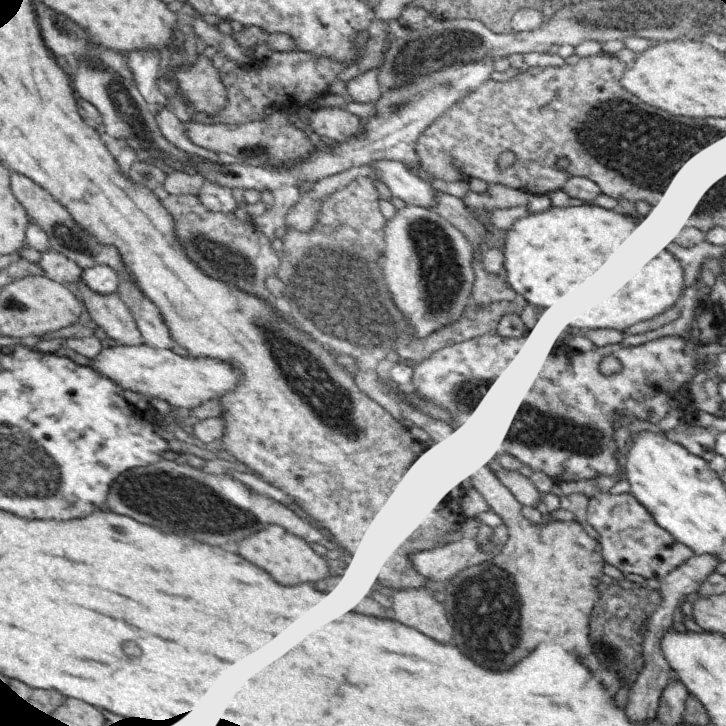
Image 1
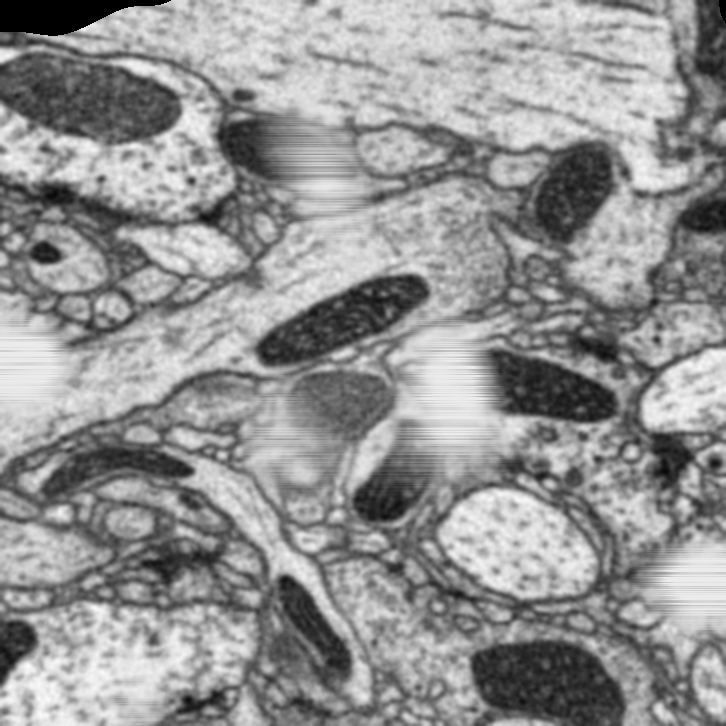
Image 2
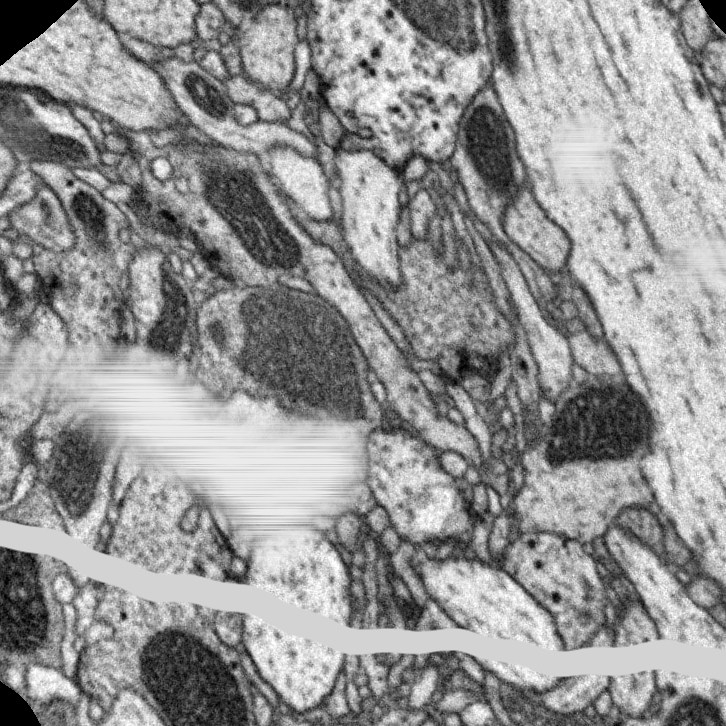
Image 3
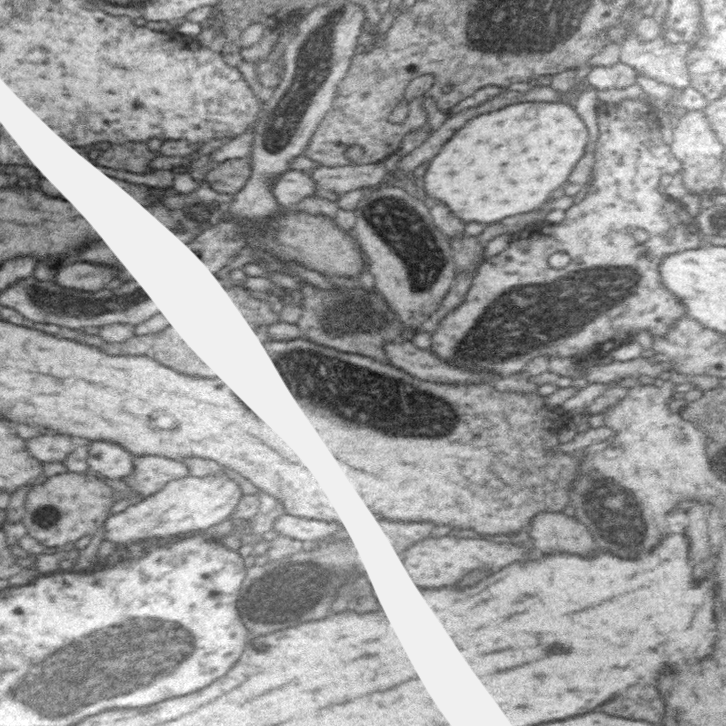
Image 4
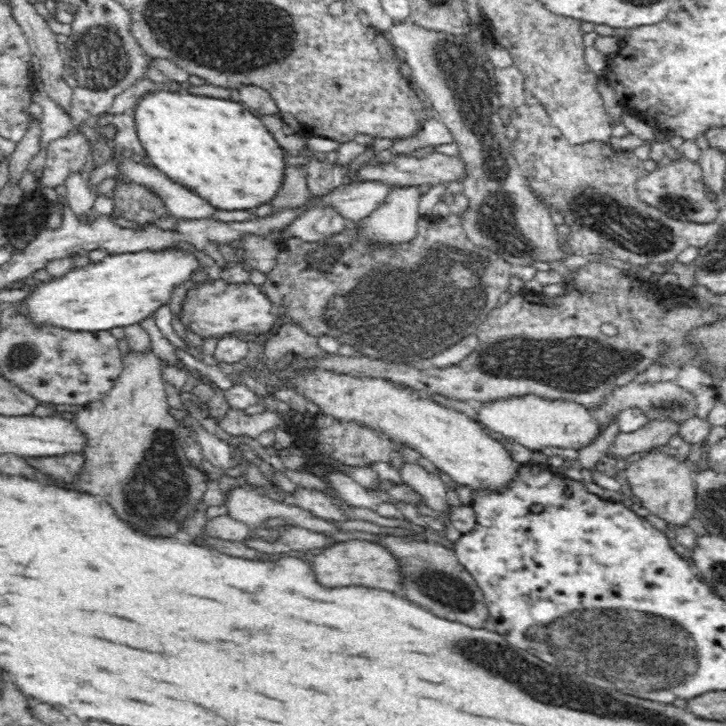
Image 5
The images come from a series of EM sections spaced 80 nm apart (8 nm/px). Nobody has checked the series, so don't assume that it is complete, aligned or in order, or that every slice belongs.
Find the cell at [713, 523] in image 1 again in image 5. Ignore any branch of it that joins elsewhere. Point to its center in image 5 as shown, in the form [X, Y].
[124, 290]

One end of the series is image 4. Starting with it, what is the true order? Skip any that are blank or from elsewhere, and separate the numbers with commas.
4, 2, 1, 3, 5

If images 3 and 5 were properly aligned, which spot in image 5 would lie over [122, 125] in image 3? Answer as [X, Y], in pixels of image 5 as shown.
[693, 323]

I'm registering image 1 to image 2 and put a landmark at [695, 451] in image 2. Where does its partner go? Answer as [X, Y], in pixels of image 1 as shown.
[710, 444]

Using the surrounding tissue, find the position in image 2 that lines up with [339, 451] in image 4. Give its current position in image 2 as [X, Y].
[320, 271]

